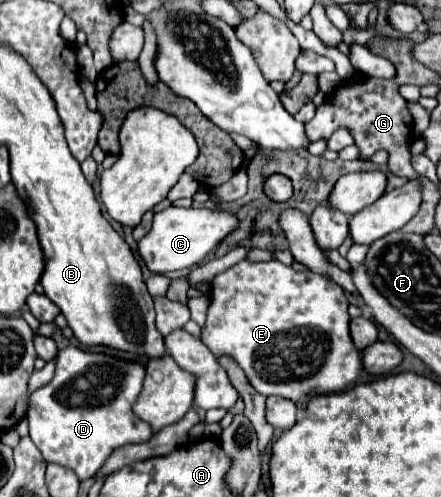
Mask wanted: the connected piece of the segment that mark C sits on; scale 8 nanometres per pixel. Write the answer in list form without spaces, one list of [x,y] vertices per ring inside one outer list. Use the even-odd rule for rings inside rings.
[[[169,206],[163,212],[157,212],[153,218],[151,232],[139,240],[139,256],[145,260],[147,268],[157,274],[167,274],[171,270],[191,268],[207,258],[211,250],[215,250],[227,234],[239,228],[239,220],[233,212],[221,208],[177,208]]]

